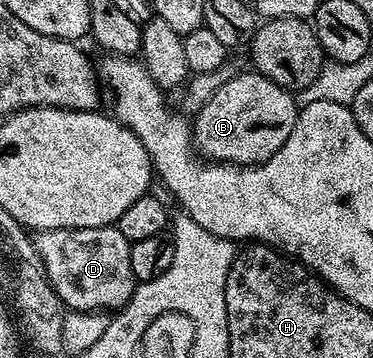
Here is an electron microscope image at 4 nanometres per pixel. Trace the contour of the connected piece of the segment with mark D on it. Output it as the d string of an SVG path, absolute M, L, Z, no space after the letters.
M119 227L46 228L35 233L34 243L39 263L65 309L74 312L119 310L136 289L138 282L134 270L130 270L132 245Z

